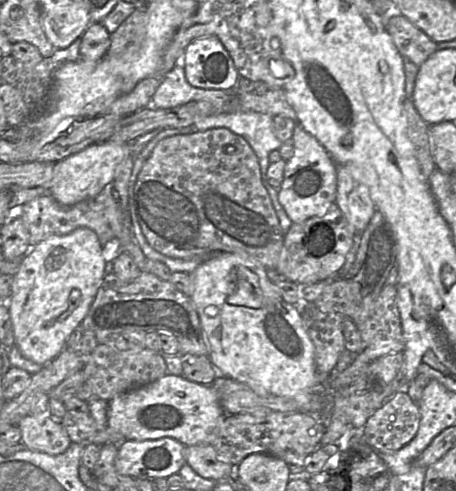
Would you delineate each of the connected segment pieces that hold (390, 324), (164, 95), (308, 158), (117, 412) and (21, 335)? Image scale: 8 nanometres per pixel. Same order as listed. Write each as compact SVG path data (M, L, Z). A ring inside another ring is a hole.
M336 277L328 282L321 296L313 303L322 312L333 312L348 317L357 325L361 335L361 348L354 360L370 363L380 357L402 352L405 346L400 313L397 305L397 290L393 285L384 285L377 297L361 297L357 284L350 279Z
M182 63L175 65L153 94L148 108L170 109L191 101L212 101L226 98L231 91L202 89L191 86L185 77Z
M296 122L291 139L293 156L286 161L278 201L292 223L323 216L335 203L337 191L336 164L325 148Z
M166 373L157 380L117 394L108 401L106 425L125 440L171 437L185 446L210 444L218 419L224 415L217 392L211 385L192 382L182 375Z
M79 227L65 235L51 235L36 244L21 260L13 276L7 307L15 345L25 358L44 366L63 351L68 336L81 324L95 299L105 277L105 263L98 236L87 227Z

